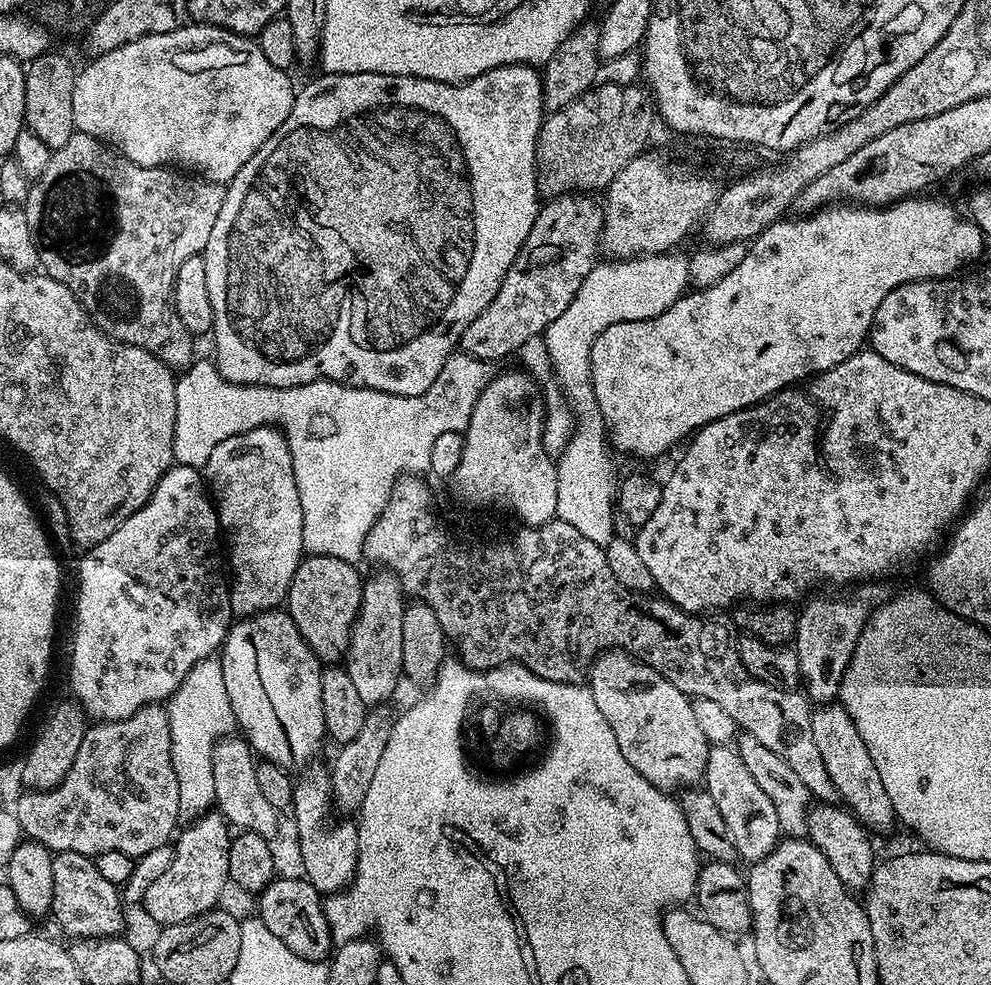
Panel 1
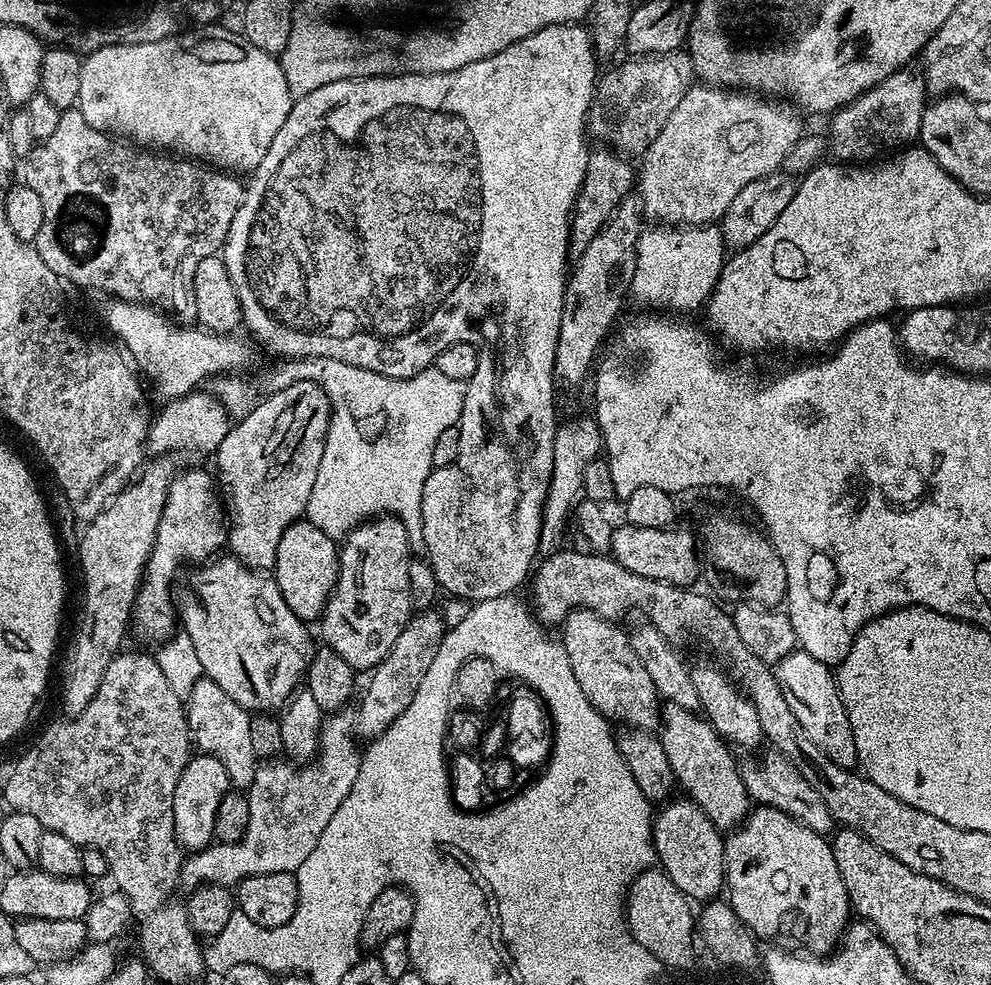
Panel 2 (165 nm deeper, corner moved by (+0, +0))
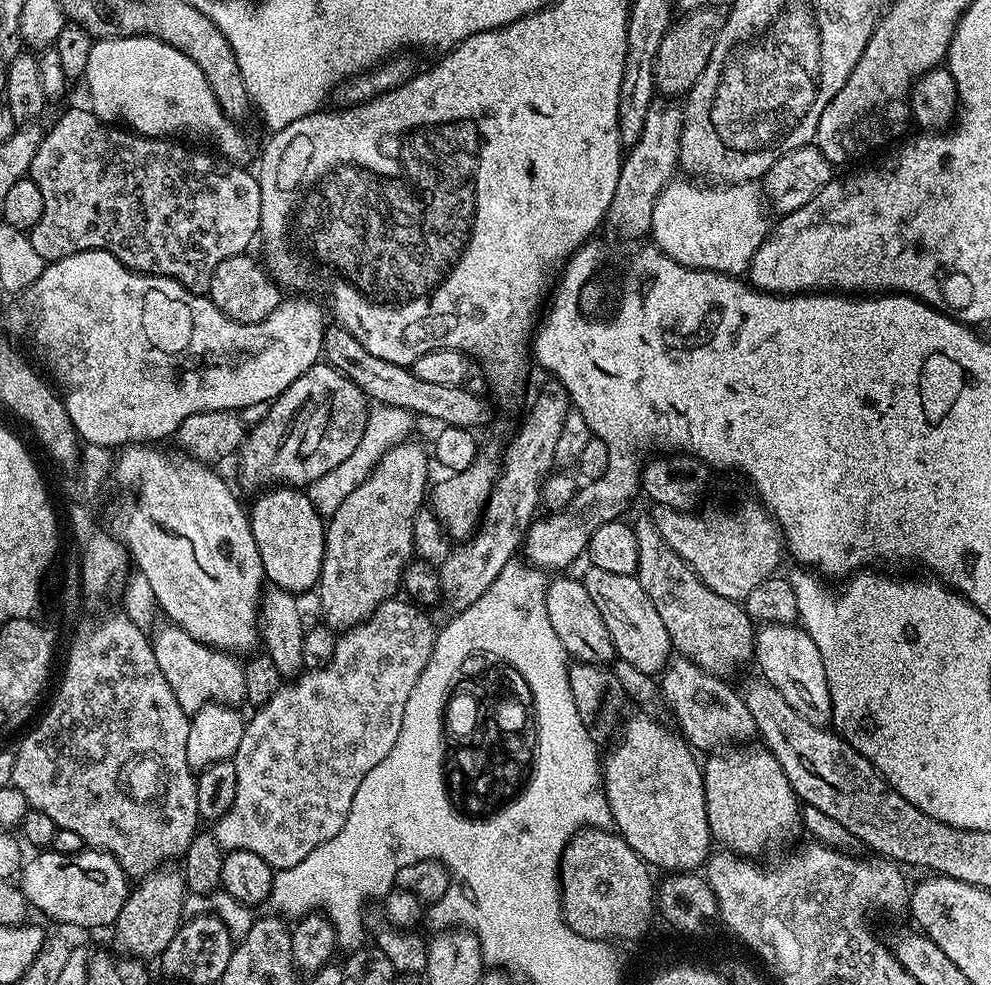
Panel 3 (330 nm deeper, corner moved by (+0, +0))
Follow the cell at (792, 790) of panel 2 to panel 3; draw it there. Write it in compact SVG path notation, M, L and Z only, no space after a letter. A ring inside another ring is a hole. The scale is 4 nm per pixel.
M679 654L669 659L659 677L658 692L676 715L675 727L693 749L701 753L708 754L728 745L739 746L757 735L754 717L746 710L743 695L737 689L735 692L728 683L725 677L702 670L702 666Z

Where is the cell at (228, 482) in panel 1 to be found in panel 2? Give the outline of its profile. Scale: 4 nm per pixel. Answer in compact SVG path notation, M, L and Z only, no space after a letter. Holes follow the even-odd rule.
M294 382L294 386L279 388L277 392L265 397L264 401L261 399L254 408L241 415L229 427L226 438L222 438L214 453L214 472L226 505L226 516L230 521L227 525L227 547L231 555L241 560L245 566L257 570L275 569L278 542L282 534L286 534L289 526L308 511L310 494L314 490L314 478L318 478L318 466L322 462L322 450L326 446L326 434L332 413L326 394L314 382Z

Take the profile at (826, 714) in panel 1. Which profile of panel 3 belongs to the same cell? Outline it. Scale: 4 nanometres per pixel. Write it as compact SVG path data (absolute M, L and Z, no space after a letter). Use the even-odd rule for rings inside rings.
M766 624L757 631L754 664L757 664L759 675L763 676L814 726L828 728L832 722L832 703L830 686L826 682L826 666L822 666L822 654L814 646L814 638L796 624Z

